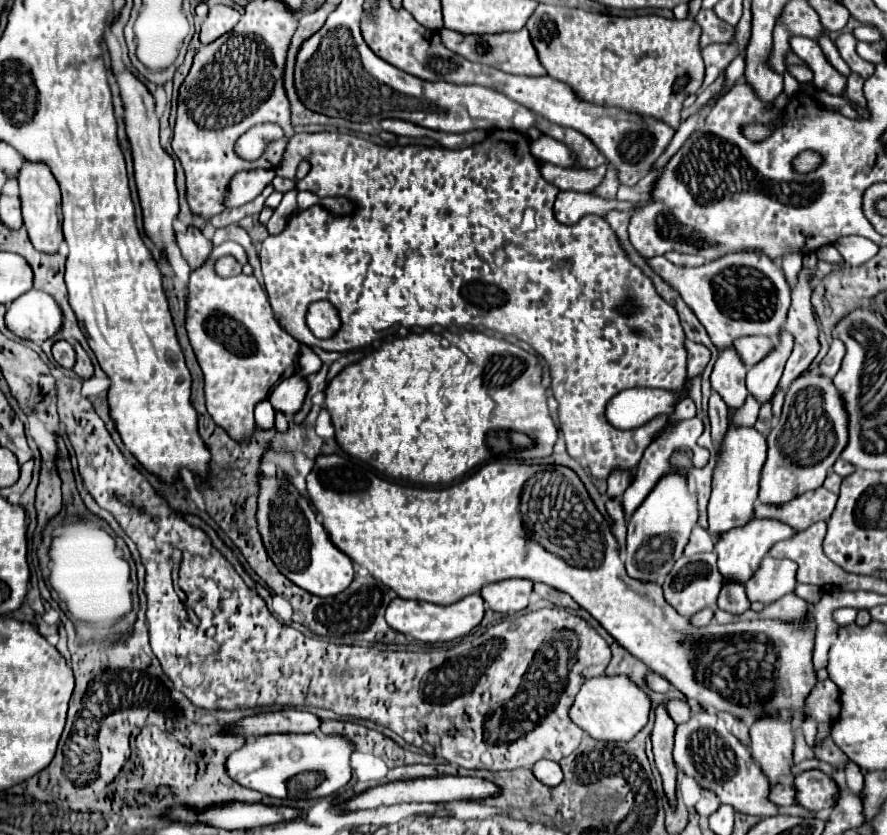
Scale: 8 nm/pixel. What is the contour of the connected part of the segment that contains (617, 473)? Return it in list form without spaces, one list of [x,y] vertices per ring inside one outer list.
[[[613,469],[613,473],[607,477],[607,483],[609,483],[607,495],[609,497],[621,497],[625,493],[625,489],[631,485],[631,481],[633,481],[633,471]]]

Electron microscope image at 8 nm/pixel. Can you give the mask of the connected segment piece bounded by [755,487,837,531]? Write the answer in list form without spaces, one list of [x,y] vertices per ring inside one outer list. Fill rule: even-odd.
[[[825,487],[803,493],[803,497],[795,497],[795,501],[787,505],[755,505],[755,517],[775,517],[797,531],[807,529],[817,521],[827,521],[835,509],[837,495],[827,491]]]

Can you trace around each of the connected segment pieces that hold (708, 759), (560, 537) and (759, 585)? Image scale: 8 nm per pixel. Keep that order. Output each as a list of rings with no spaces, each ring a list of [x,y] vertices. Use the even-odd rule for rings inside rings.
[[[699,711],[691,715],[691,719],[677,727],[675,731],[675,747],[673,747],[673,759],[681,769],[695,777],[701,787],[707,787],[717,793],[721,803],[729,803],[739,813],[749,813],[757,817],[773,817],[773,815],[801,815],[801,817],[815,817],[807,809],[799,805],[791,807],[777,807],[769,803],[767,791],[769,781],[763,777],[763,769],[755,765],[755,759],[751,757],[751,751],[747,745],[743,745],[727,727],[725,721],[719,717],[719,713]]]
[[[319,455],[307,477],[307,491],[331,541],[357,565],[363,565],[377,581],[391,587],[401,599],[451,605],[495,581],[513,577],[541,581],[569,593],[575,603],[587,609],[631,655],[669,679],[687,695],[687,699],[711,705],[717,711],[739,719],[779,715],[787,709],[795,715],[807,713],[803,701],[817,683],[811,663],[815,621],[809,619],[803,625],[783,621],[739,621],[715,627],[693,627],[689,617],[675,613],[673,605],[667,605],[659,583],[627,577],[619,557],[619,543],[611,533],[609,521],[599,513],[583,481],[569,467],[525,465],[497,459],[487,462],[471,477],[449,489],[423,489],[385,481],[371,473],[371,469],[339,455]],[[705,655],[711,657],[711,687],[703,683],[701,671],[697,671],[703,669],[699,665]]]
[[[765,557],[759,569],[753,573],[751,581],[747,581],[745,591],[751,601],[771,603],[785,593],[795,589],[795,571],[797,565],[791,559],[773,559]]]

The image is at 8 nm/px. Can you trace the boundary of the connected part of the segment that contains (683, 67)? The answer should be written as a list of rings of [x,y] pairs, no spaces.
[[[539,5],[527,21],[527,29],[531,41],[535,43],[539,61],[547,69],[547,75],[561,83],[567,83],[579,99],[601,107],[621,107],[629,113],[655,117],[671,125],[675,131],[681,125],[683,101],[691,93],[697,93],[703,83],[705,67],[699,51],[701,29],[693,19],[669,21],[657,15],[611,19],[607,15],[589,13],[583,9]]]

